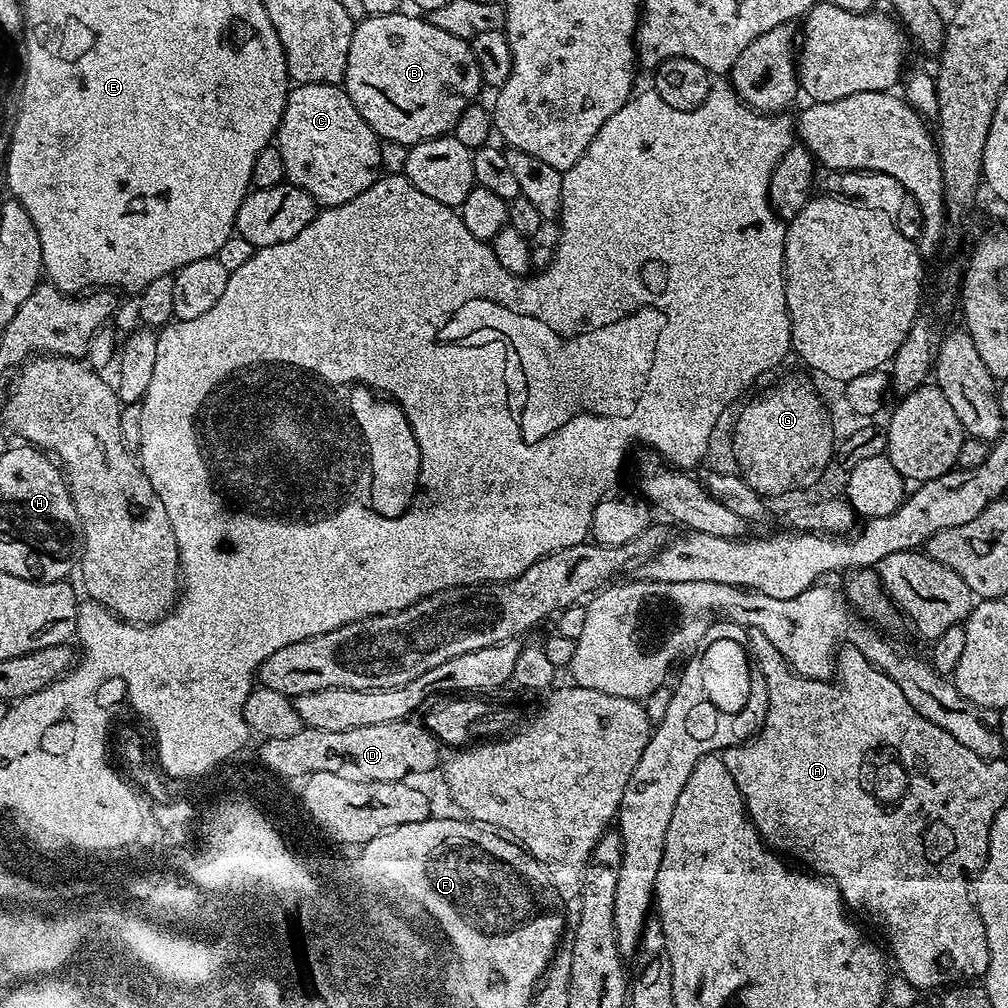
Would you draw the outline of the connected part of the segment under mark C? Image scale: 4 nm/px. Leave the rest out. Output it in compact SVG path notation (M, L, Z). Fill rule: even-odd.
M339 84L295 85L288 93L286 110L274 137L275 147L282 154L282 162L286 162L287 183L306 190L306 194L310 194L317 205L325 208L333 208L342 202L350 202L350 198L358 198L362 190L380 179L380 141L376 131L365 122L362 114L358 114L354 102L350 102Z

